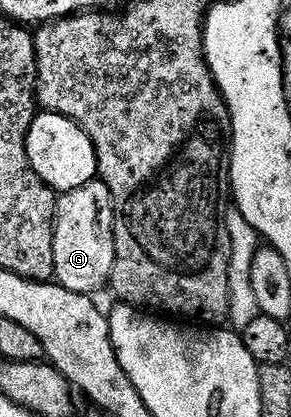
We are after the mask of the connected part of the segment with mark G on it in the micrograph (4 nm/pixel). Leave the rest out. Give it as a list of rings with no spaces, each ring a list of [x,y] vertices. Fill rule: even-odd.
[[[100,179],[84,182],[72,190],[61,193],[54,202],[54,233],[52,234],[52,262],[54,280],[73,292],[94,294],[98,287],[110,278],[114,255],[114,203],[110,200],[108,186]]]

